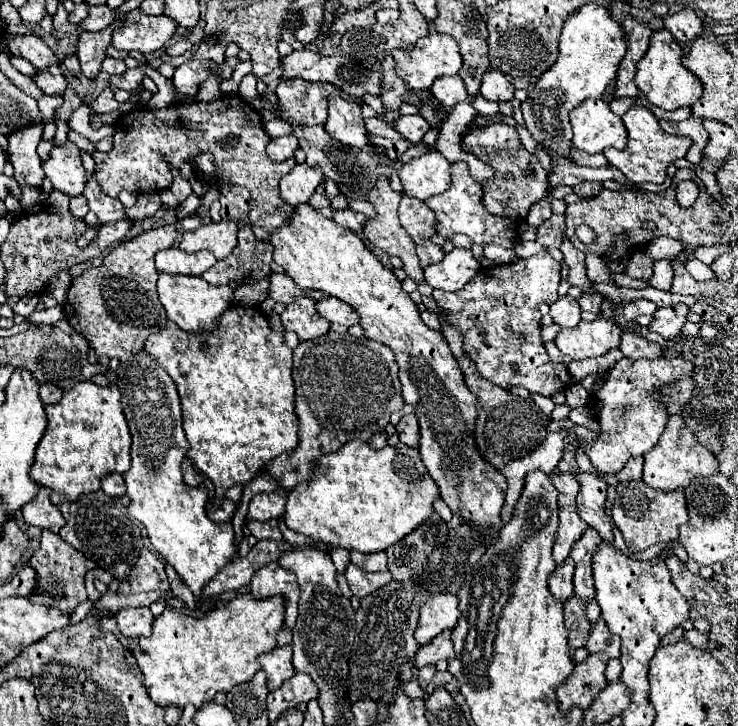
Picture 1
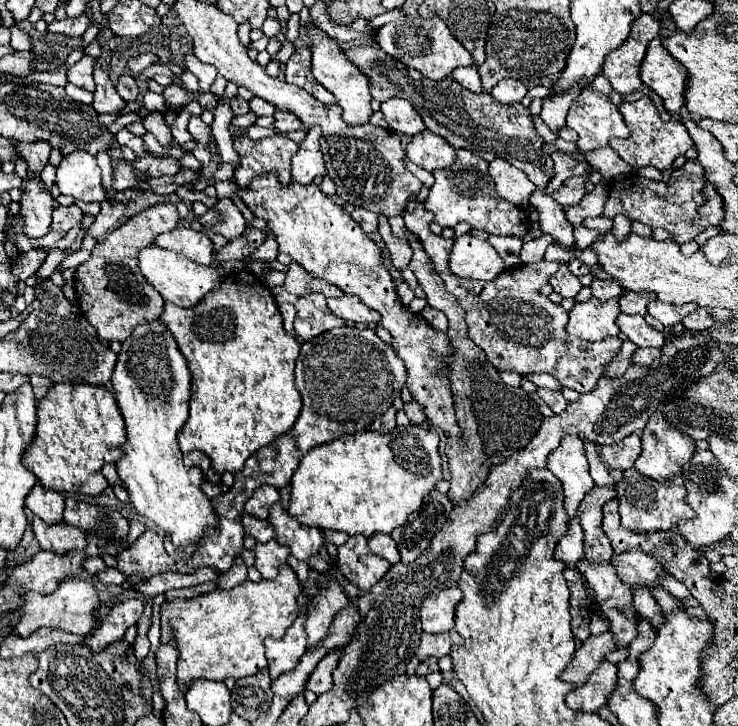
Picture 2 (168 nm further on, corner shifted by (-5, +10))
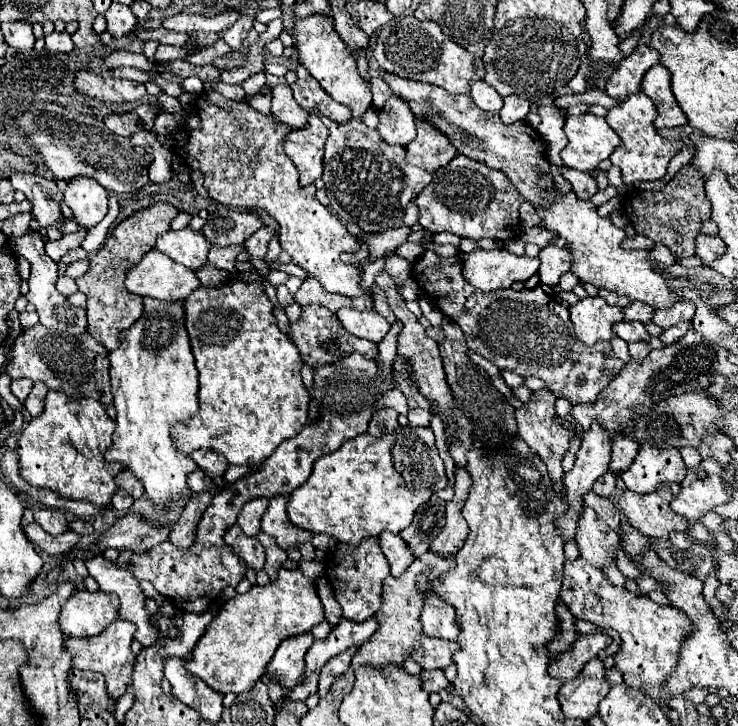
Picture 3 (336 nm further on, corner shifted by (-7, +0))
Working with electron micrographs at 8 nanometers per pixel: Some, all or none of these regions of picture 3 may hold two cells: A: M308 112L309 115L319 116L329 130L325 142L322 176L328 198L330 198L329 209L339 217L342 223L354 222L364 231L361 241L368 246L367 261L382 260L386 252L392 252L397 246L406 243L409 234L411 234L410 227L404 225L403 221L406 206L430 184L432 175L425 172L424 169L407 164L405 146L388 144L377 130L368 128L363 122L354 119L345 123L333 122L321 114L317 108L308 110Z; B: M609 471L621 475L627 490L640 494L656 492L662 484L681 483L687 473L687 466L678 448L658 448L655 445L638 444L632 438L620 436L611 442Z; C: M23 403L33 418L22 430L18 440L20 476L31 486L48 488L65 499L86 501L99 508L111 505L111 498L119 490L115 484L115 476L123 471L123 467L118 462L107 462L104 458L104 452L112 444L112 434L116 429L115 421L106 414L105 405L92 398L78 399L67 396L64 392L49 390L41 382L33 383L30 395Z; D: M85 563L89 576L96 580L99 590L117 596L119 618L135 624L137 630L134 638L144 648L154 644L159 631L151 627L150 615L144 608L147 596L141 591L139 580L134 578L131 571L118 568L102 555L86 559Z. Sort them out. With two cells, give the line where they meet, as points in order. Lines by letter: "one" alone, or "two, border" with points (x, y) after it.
A: two, border (405, 225), (384, 228), (364, 233)
B: two, border (640, 445), (630, 465), (620, 474)
C: two, border (49, 390), (45, 396), (42, 410), (33, 417)
D: one

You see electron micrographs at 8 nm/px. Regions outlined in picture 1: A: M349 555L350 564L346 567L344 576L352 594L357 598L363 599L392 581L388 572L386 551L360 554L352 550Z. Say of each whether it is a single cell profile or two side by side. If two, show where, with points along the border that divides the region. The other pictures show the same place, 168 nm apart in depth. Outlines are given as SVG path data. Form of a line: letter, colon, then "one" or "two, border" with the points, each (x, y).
A: two, border (350, 563), (357, 565), (365, 571), (375, 572), (387, 569)

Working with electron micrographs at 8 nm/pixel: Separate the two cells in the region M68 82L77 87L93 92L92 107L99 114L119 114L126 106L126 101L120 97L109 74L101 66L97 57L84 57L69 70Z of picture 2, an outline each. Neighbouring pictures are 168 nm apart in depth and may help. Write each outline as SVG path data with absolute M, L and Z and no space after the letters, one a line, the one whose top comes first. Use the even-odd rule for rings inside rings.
M84 55L84 57L71 67L68 75L68 82L72 82L72 84L77 87L84 88L88 92L93 92L95 89L95 82L93 79L93 69L95 63L97 63L99 59L97 57L92 57L90 55Z
M101 62L95 63L93 69L93 79L95 82L95 89L93 90L94 99L92 107L96 109L99 114L119 114L126 106L126 101L120 97L109 74L101 66Z

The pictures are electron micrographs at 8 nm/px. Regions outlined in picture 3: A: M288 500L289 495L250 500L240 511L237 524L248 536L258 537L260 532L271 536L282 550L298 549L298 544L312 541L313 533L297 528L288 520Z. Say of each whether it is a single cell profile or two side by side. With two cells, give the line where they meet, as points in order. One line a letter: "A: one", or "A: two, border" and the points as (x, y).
A: two, border (270, 499), (261, 515), (260, 528), (262, 531)

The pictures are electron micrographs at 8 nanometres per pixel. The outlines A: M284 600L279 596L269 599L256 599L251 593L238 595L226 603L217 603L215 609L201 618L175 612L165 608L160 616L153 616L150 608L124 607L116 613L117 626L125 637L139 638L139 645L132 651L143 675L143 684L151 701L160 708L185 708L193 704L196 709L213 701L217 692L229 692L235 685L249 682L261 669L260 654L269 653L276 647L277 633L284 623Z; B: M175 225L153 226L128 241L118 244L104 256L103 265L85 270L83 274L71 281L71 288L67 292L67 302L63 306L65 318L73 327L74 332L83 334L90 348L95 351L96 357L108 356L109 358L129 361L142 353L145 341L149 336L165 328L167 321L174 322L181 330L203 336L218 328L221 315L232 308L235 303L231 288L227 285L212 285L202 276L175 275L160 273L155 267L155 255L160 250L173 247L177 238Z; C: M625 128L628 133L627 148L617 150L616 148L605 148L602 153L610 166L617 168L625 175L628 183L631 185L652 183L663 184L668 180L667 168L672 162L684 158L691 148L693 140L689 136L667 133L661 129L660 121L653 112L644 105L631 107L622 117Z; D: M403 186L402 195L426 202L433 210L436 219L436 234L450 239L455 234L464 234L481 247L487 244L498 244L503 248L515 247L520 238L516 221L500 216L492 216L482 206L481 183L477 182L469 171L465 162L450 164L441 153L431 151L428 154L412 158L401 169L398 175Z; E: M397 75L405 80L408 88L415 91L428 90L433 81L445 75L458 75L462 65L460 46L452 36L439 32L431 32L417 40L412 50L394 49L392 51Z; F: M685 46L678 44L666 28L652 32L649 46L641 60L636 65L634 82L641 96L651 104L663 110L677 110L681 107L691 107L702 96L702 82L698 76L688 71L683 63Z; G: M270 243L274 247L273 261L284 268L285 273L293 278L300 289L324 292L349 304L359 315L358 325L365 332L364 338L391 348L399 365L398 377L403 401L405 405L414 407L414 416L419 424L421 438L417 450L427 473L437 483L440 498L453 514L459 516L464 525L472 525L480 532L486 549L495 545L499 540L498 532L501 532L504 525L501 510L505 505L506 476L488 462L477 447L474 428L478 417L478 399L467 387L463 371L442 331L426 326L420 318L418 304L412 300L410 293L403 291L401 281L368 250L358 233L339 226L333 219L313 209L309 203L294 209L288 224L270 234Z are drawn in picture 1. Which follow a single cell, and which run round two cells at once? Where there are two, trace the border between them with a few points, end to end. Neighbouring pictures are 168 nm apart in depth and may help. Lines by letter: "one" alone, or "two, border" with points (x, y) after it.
A: two, border (156, 617), (152, 621), (149, 634), (138, 637)
B: two, border (160, 273), (155, 284), (156, 291), (158, 300), (163, 306), (168, 320)
C: one
D: two, border (451, 164), (449, 166), (449, 187), (440, 193), (432, 195), (427, 202)
E: one
F: one
G: one

